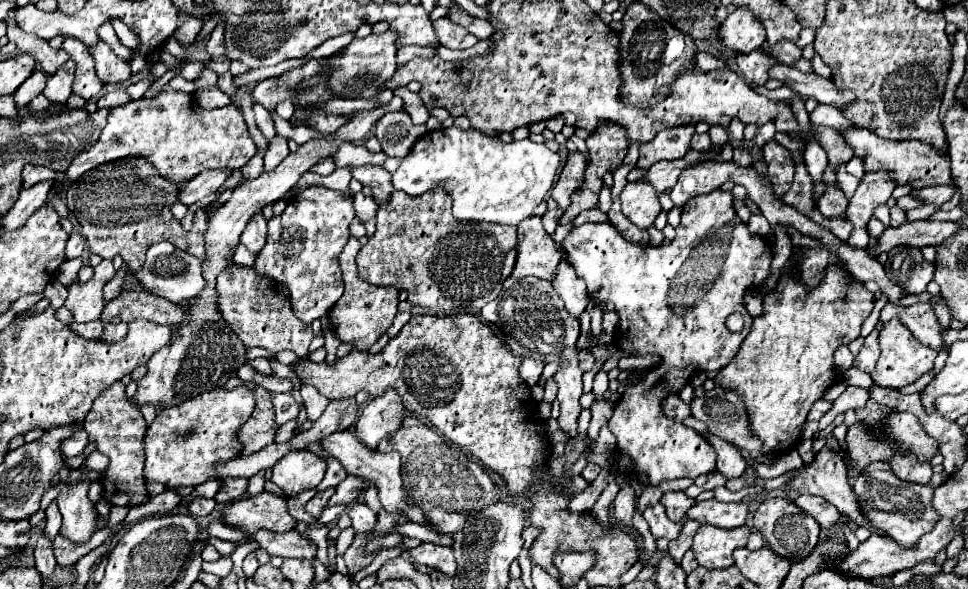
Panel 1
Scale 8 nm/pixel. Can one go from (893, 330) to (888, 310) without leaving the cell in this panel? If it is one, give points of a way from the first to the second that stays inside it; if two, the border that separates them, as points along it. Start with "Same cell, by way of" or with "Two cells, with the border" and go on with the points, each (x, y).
Two cells, with the border (884, 323), (889, 322), (889, 320), (899, 319), (915, 335), (915, 338), (920, 340), (920, 343), (926, 344), (928, 347), (938, 351)

